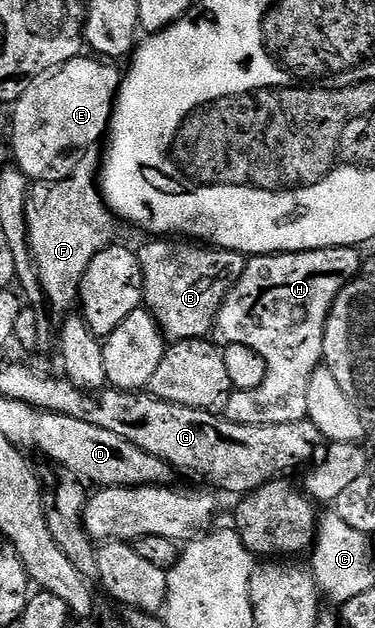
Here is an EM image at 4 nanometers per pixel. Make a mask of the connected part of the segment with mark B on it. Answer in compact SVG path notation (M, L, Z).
M151 240L148 246L138 247L139 263L143 269L143 300L146 309L163 329L163 337L171 342L207 338L215 329L219 310L229 292L241 280L247 258L235 250L221 250L206 244L192 244L187 240Z

